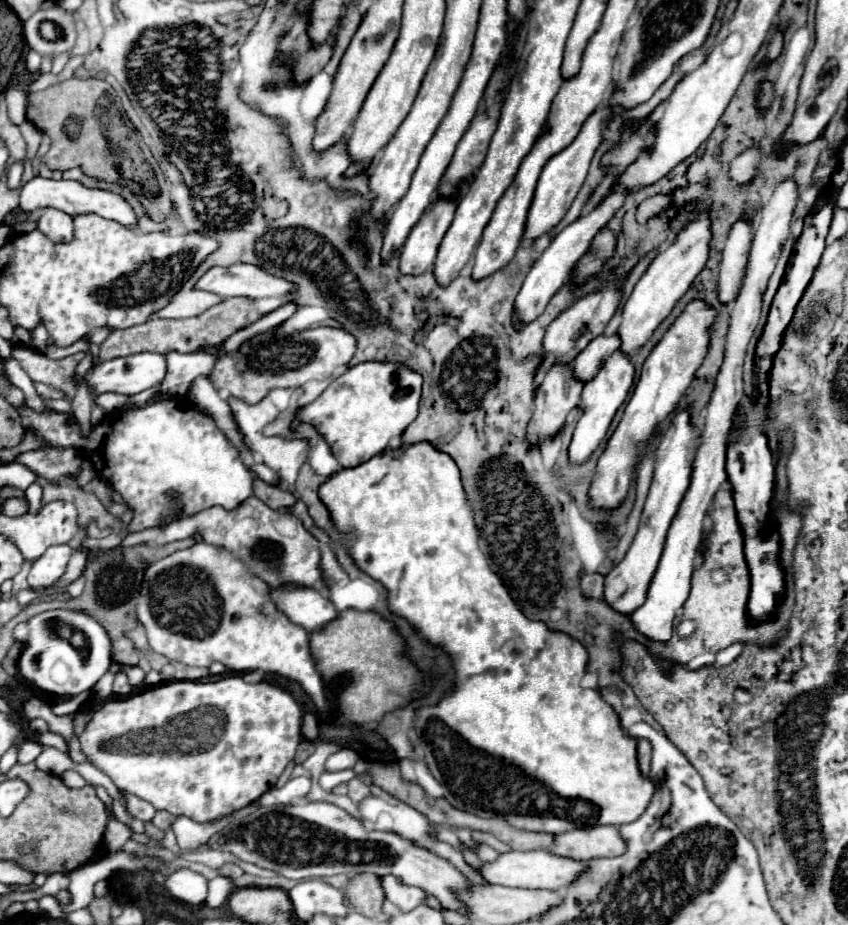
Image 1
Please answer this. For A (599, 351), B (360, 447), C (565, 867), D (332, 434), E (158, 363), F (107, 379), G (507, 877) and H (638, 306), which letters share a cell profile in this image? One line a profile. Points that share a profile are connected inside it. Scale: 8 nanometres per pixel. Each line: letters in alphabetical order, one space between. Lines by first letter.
A
B D
C G
E F
H

